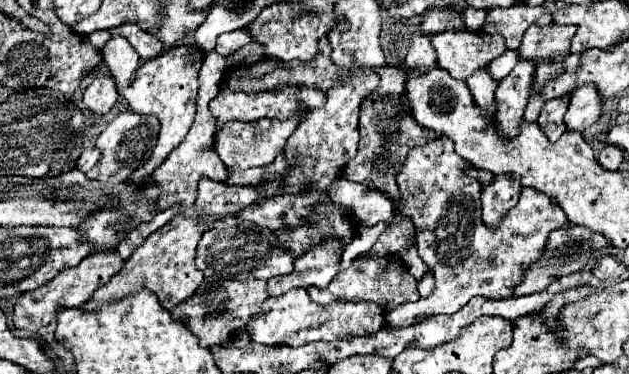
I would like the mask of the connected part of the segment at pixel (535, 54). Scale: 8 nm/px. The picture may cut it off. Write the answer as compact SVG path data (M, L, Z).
M531 25L525 31L517 53L521 59L535 63L533 89L537 93L541 93L543 87L563 71L563 61L569 55L565 51L571 45L571 37L575 35L575 29L577 29L575 25L569 27Z

